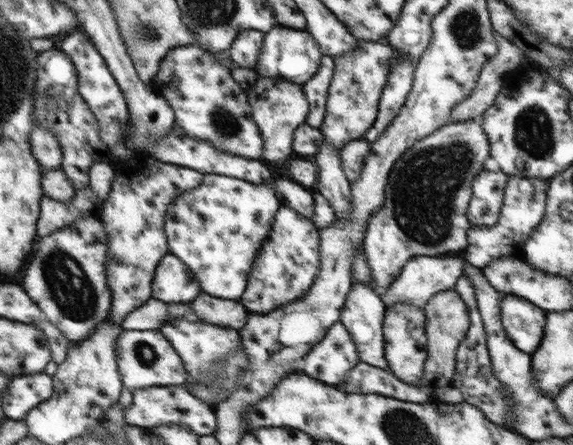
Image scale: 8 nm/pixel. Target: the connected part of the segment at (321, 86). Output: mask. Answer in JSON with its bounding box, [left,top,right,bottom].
[301,55,332,129]

